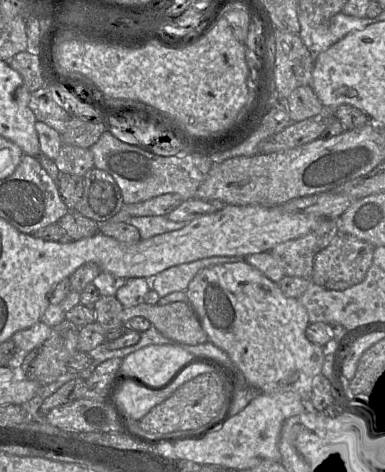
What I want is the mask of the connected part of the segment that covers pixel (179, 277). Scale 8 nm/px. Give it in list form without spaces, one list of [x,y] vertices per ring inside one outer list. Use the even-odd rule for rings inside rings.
[[[213,256],[199,259],[190,263],[183,263],[172,266],[154,277],[146,277],[152,284],[152,290],[155,290],[161,297],[158,304],[166,305],[173,302],[189,302],[187,288],[190,281],[202,269],[226,263],[235,263],[245,261],[246,256]]]

